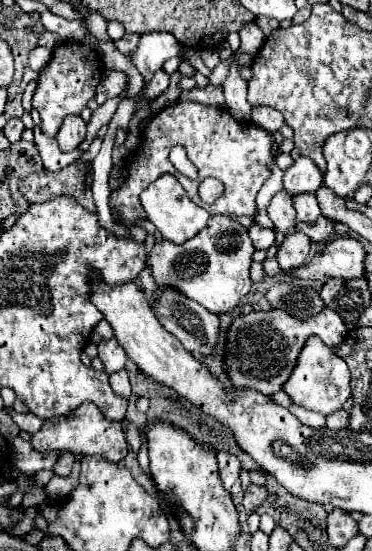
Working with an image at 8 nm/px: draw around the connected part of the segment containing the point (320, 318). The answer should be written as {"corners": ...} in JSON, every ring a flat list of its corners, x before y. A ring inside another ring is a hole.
{"corners":[[324,309,316,317,308,321,298,321,286,311,252,311,248,315,234,317,230,329,228,329,228,345,224,353,226,371,230,377,232,387,236,389,256,389,262,395,274,395,282,389,286,379,290,377,296,357,306,343,308,335,318,335,328,347,336,347,346,337,346,325,344,321,332,311]]}

